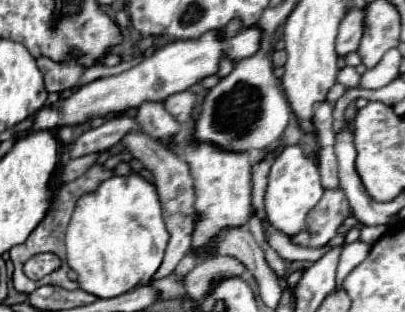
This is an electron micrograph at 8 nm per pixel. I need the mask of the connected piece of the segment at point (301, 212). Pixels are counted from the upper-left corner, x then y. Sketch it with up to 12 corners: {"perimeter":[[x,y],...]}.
{"perimeter":[[296,144],[270,168],[268,222],[288,238],[308,230],[320,200],[316,162]]}

